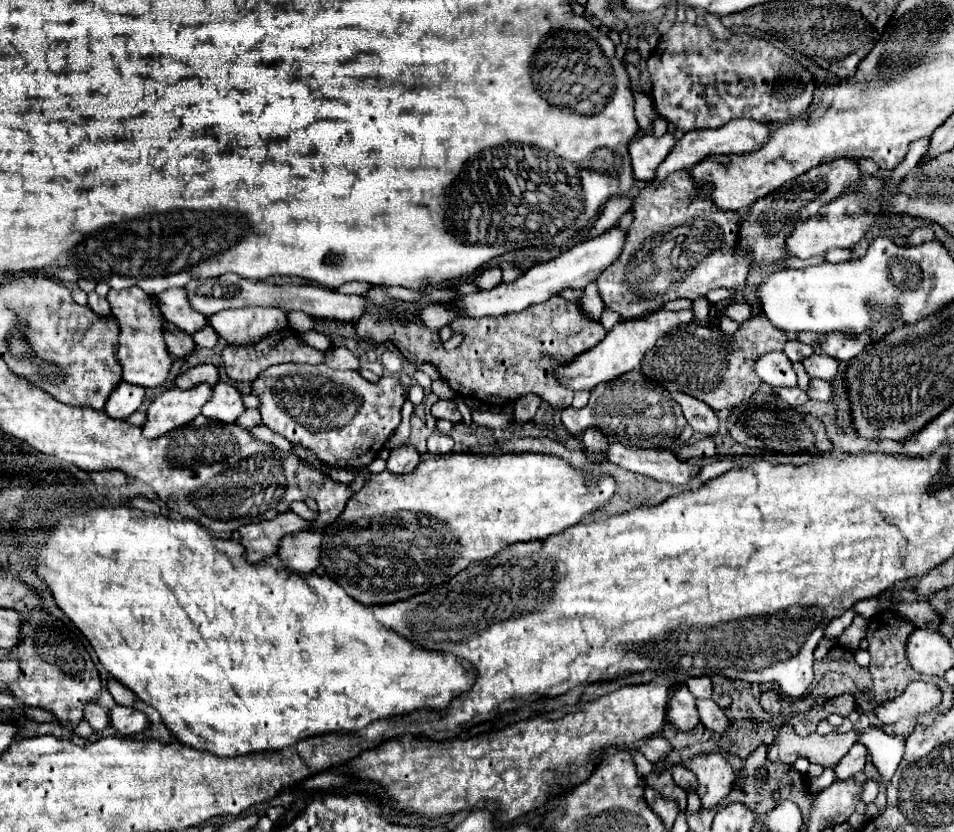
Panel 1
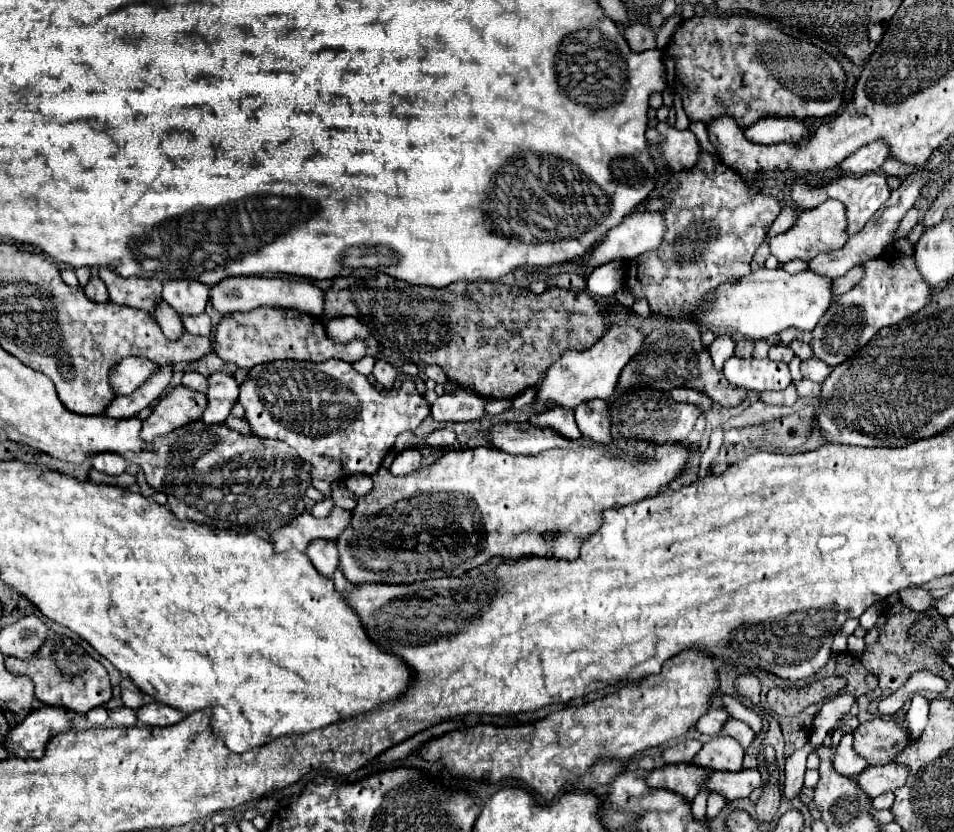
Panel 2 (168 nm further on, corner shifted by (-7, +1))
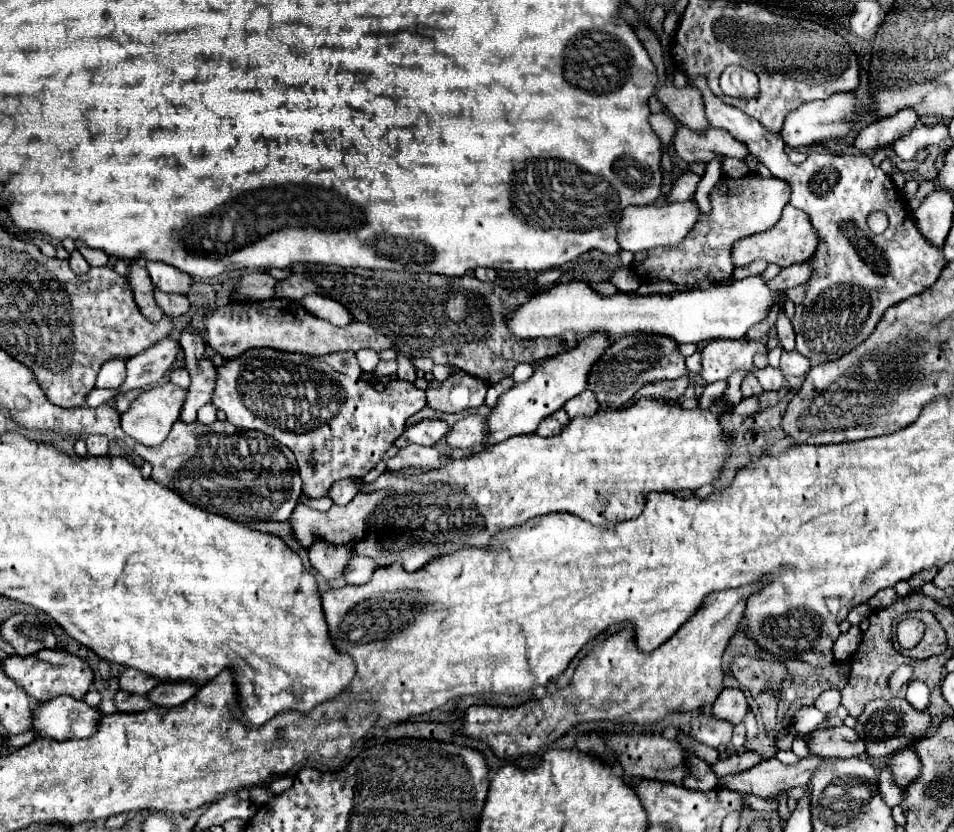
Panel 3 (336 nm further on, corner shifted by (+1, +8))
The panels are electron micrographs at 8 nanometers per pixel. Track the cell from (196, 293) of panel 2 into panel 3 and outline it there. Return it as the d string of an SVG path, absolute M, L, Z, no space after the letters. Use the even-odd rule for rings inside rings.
M149 260L145 262L145 268L157 288L163 288L163 292L181 292L187 294L191 288L191 276L185 272L179 272L177 268L165 264L165 262L155 262Z

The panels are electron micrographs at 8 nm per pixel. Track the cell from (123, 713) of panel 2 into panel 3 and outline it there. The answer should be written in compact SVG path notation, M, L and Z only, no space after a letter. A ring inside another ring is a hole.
M119 690L115 696L115 706L119 712L141 712L153 706L153 702L147 696L139 696L139 694L129 694Z

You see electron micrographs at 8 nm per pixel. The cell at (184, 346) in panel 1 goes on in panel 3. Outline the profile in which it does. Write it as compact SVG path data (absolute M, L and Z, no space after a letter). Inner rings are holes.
M137 260L129 262L129 276L127 282L133 290L133 298L139 306L139 310L143 312L143 316L151 322L159 322L163 318L163 312L159 312L159 306L155 304L151 292L153 292L153 282L147 274L147 270L143 266L137 264Z

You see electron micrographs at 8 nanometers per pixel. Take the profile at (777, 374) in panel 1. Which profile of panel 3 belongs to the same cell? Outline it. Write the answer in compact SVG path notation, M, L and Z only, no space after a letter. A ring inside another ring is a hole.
M709 340L701 346L701 372L705 384L727 380L735 370L753 370L755 352L767 354L765 344L745 340Z

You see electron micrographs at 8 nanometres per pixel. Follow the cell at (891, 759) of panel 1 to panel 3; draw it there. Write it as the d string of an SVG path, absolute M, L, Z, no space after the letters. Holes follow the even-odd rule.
M911 680L907 688L907 700L913 708L925 710L929 706L929 686L923 680Z

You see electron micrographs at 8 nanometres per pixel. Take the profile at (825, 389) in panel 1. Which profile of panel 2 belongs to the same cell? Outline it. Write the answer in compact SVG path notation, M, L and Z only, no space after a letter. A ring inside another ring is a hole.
M803 379L803 381L797 381L795 387L797 387L797 393L799 393L801 397L813 397L813 399L815 399L815 397L821 397L821 383Z

